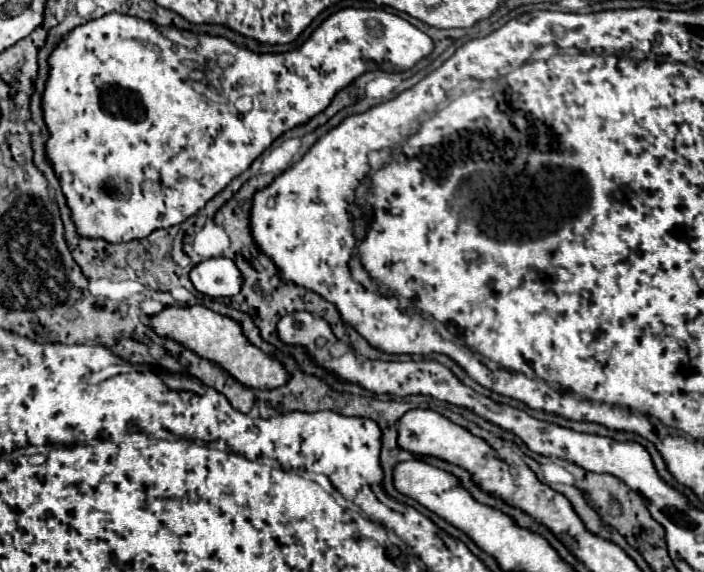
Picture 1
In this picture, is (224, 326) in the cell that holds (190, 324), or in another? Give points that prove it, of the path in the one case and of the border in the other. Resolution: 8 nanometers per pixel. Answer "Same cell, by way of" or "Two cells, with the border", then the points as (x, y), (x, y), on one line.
Same cell, by way of (190, 326)

